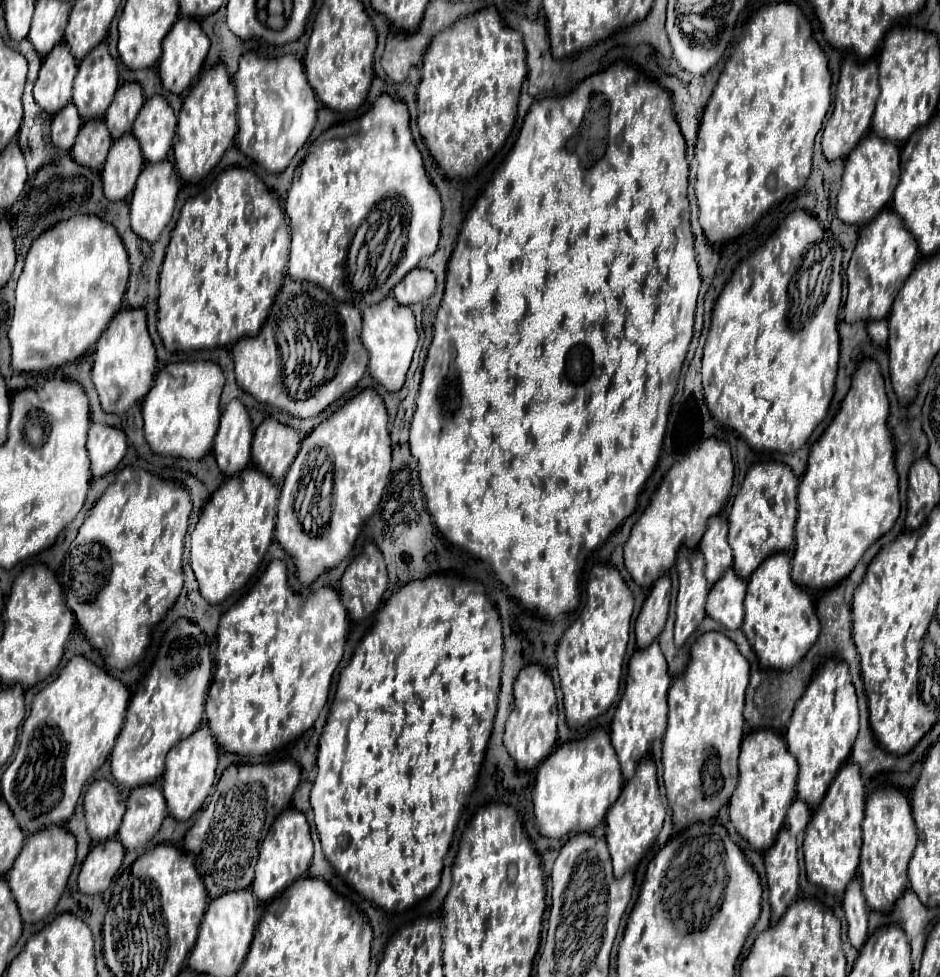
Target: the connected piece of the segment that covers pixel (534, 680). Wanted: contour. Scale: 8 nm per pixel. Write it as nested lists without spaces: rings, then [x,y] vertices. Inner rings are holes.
[[[527,664],[521,668],[513,684],[515,706],[507,718],[503,744],[519,770],[533,770],[543,758],[547,758],[557,742],[557,694],[553,680],[541,664]]]

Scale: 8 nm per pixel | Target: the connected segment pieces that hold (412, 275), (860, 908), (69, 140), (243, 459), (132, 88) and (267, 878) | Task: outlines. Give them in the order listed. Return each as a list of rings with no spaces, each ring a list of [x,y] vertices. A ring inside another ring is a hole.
[[[421,268],[411,270],[393,288],[395,298],[405,306],[423,304],[433,296],[433,292],[435,292],[435,274],[431,270],[421,270]]]
[[[857,876],[847,884],[843,892],[843,910],[849,924],[849,942],[859,950],[867,940],[867,902],[863,898]]]
[[[67,104],[51,120],[51,140],[61,150],[71,150],[75,136],[81,128],[81,118],[75,110],[75,104]]]
[[[233,398],[221,412],[219,430],[213,442],[213,456],[225,476],[241,472],[251,460],[253,426],[239,398]]]
[[[125,82],[119,86],[119,90],[115,92],[115,102],[111,102],[105,114],[105,124],[113,138],[121,138],[125,132],[131,132],[131,126],[143,102],[145,96],[139,82]]]
[[[295,810],[283,812],[279,818],[275,818],[275,826],[271,826],[271,834],[267,834],[261,846],[259,862],[255,866],[255,880],[251,884],[253,894],[261,902],[273,900],[277,894],[281,894],[287,886],[291,886],[299,876],[303,876],[309,870],[311,856],[313,856],[313,842],[305,814]]]

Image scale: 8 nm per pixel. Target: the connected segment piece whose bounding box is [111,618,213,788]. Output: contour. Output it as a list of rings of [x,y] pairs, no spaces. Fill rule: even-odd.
[[[179,618],[171,624],[159,646],[157,658],[127,706],[125,728],[121,730],[111,752],[113,778],[125,788],[137,788],[161,780],[167,752],[191,736],[203,718],[207,690],[213,678],[211,642],[205,632],[191,620]]]

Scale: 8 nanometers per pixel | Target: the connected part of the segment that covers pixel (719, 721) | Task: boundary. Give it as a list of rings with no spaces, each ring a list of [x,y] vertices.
[[[721,632],[701,634],[691,646],[691,660],[687,668],[673,678],[669,688],[669,720],[663,738],[663,782],[677,830],[717,816],[719,808],[729,802],[737,786],[737,758],[743,740],[743,702],[747,682],[749,662]]]

